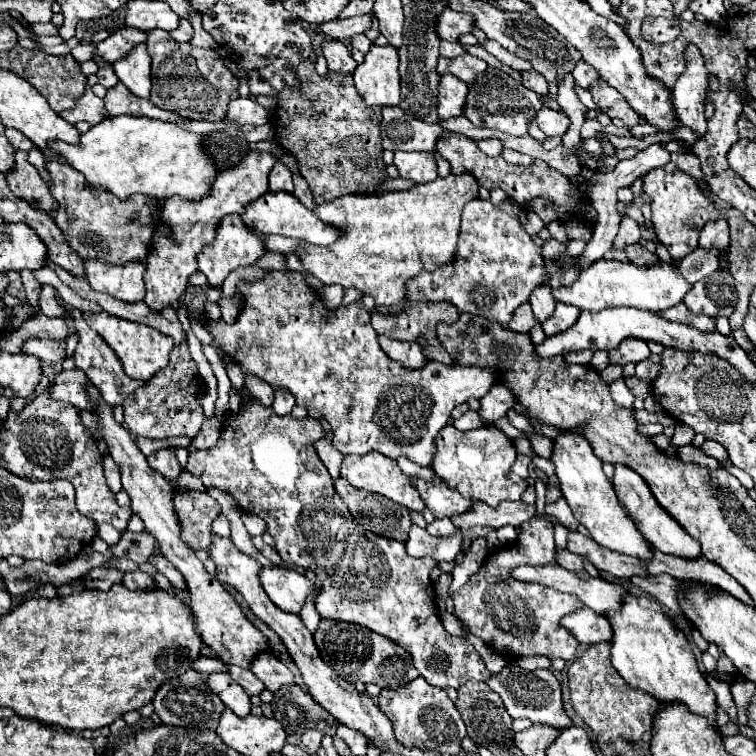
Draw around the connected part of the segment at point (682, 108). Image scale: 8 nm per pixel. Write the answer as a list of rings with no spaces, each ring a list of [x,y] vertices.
[[[688,45],[686,71],[672,89],[672,103],[674,103],[678,121],[690,127],[696,133],[696,137],[706,135],[706,119],[704,119],[706,87],[708,87],[708,81],[706,81],[702,55],[698,53],[696,45]]]

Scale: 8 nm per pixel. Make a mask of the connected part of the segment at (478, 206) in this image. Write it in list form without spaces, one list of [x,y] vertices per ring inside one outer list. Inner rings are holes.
[[[472,199],[462,211],[460,237],[454,261],[438,267],[434,273],[422,271],[418,279],[406,283],[406,307],[422,301],[446,301],[462,313],[480,315],[492,323],[508,325],[512,313],[528,301],[534,287],[544,285],[544,257],[520,223],[520,207],[514,199],[494,205],[490,199]]]

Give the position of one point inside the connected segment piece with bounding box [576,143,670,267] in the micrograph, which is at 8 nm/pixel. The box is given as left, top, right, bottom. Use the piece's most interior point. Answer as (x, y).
(602, 188)

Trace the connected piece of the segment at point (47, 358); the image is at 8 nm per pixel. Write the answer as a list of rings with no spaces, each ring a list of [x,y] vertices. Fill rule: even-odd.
[[[26,339],[24,353],[38,357],[44,363],[60,363],[68,359],[64,341],[48,341],[48,339]]]

